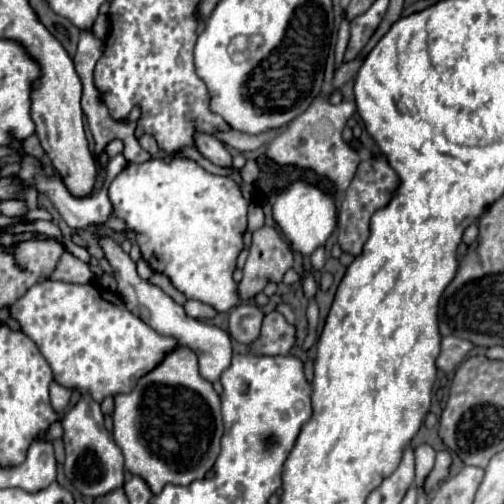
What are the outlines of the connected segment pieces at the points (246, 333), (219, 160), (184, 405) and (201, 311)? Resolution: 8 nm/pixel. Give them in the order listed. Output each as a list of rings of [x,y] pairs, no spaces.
[[[241,303],[229,313],[229,335],[239,343],[249,345],[259,337],[263,311],[255,303]]]
[[[195,133],[195,147],[205,159],[209,159],[215,165],[219,165],[219,167],[231,165],[231,155],[227,153],[225,145],[221,141],[217,141],[213,135]]]
[[[177,347],[173,353],[169,353],[163,359],[163,363],[159,363],[151,373],[147,373],[137,381],[131,393],[121,393],[115,397],[113,423],[115,423],[113,437],[123,451],[125,469],[131,471],[133,475],[143,477],[155,495],[167,483],[189,485],[195,479],[203,479],[211,471],[221,451],[221,435],[223,435],[221,401],[213,385],[199,375],[197,355],[187,347]]]
[[[189,299],[183,307],[185,307],[185,313],[189,317],[193,317],[193,319],[211,319],[215,315],[215,309],[209,307],[209,305],[205,305],[205,303],[201,303],[201,301]]]

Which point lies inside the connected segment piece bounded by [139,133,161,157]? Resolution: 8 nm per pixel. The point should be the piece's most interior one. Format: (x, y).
(148, 143)

